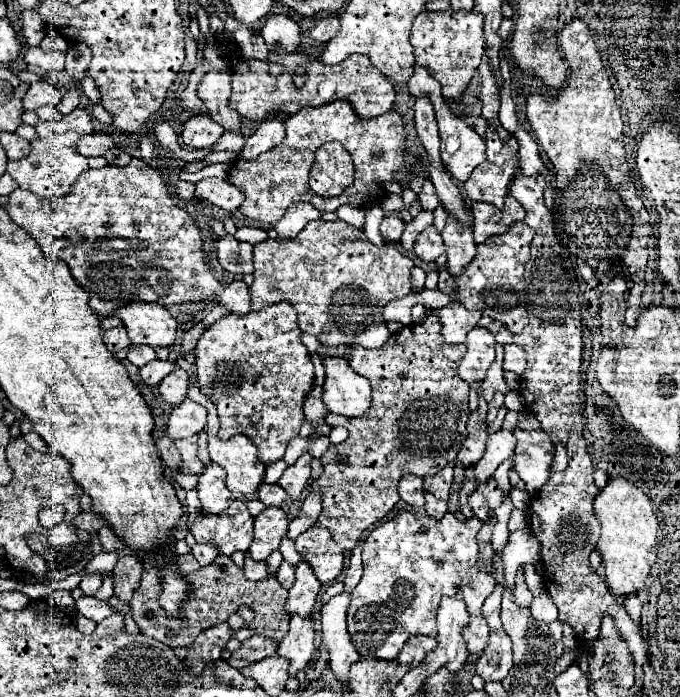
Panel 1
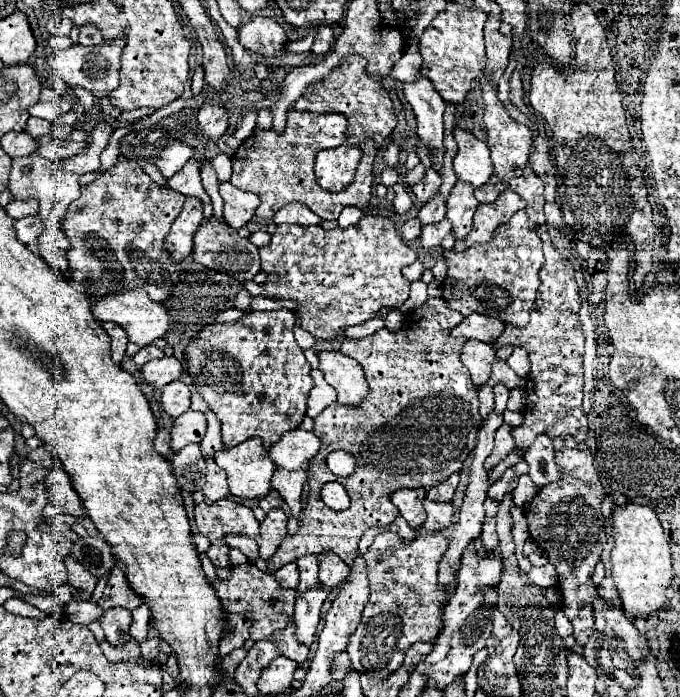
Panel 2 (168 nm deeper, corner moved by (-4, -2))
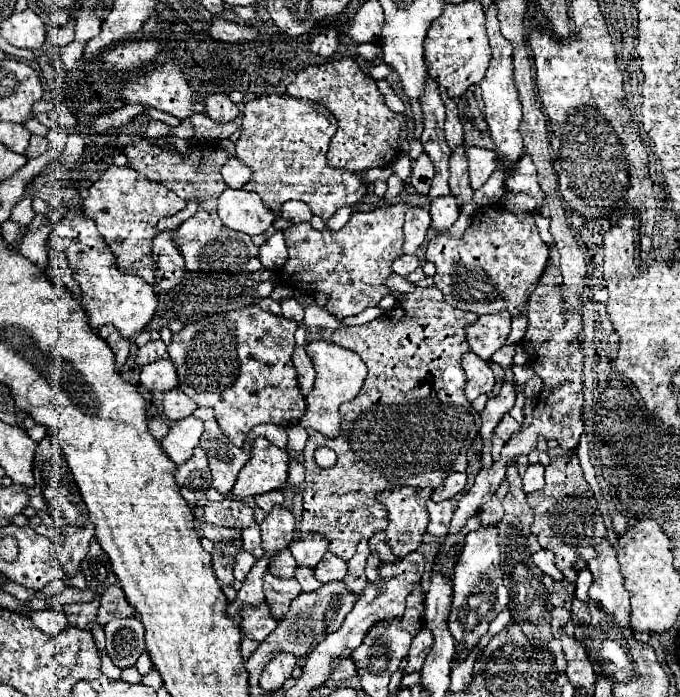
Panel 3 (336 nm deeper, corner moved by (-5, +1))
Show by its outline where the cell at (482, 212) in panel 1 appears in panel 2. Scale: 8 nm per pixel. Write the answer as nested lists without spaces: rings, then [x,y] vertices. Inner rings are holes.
[[[510,189],[504,191],[504,197],[500,197],[498,201],[488,203],[488,205],[478,205],[478,209],[474,213],[474,227],[472,227],[472,233],[470,233],[468,241],[456,243],[454,251],[464,251],[474,241],[478,241],[478,243],[490,241],[496,227],[504,225],[516,211],[520,211],[524,207],[526,207],[526,201],[520,195],[512,193]]]

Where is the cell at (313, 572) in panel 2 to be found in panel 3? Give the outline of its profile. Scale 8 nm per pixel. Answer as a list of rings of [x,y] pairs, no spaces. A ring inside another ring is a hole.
[[[305,534],[297,538],[289,550],[293,552],[293,558],[299,566],[315,568],[317,562],[323,558],[323,554],[329,550],[329,540],[321,534]]]

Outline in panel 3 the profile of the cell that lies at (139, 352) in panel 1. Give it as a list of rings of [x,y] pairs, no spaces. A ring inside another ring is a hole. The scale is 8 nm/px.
[[[157,340],[157,342],[147,342],[145,346],[139,348],[137,352],[137,364],[139,366],[145,366],[145,364],[151,364],[155,360],[161,360],[167,356],[167,346],[163,344],[163,340]]]

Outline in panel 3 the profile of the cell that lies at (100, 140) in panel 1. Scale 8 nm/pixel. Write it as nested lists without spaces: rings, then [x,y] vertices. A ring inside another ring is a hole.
[[[31,136],[31,142],[29,142],[29,146],[27,146],[25,156],[27,156],[27,158],[37,158],[37,156],[45,154],[45,152],[47,152],[47,148],[49,148],[49,140],[47,140],[47,138]]]

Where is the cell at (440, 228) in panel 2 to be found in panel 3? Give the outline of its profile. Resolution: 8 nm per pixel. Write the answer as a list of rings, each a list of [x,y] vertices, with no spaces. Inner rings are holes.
[[[453,194],[437,198],[437,202],[431,202],[431,218],[433,218],[433,228],[439,232],[445,232],[457,218],[459,218],[459,206]]]

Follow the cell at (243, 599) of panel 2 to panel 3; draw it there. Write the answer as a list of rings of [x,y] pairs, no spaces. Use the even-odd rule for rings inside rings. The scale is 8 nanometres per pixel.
[[[265,572],[263,574],[263,592],[273,610],[273,616],[277,616],[281,620],[285,616],[285,612],[289,610],[289,604],[301,594],[301,586],[295,578],[281,580],[281,578]]]

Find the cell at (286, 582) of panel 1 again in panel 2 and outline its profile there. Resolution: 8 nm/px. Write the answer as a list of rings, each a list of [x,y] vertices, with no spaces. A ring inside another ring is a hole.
[[[288,563],[280,569],[276,569],[274,577],[284,589],[296,589],[296,585],[298,585],[298,567],[296,567],[296,563]]]

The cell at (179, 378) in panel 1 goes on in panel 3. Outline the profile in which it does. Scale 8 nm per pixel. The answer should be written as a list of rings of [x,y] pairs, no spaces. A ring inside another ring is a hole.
[[[173,388],[173,390],[167,390],[163,394],[163,410],[165,410],[165,416],[169,420],[183,420],[187,416],[191,416],[195,410],[197,410],[197,404],[193,400],[189,400],[181,388]]]

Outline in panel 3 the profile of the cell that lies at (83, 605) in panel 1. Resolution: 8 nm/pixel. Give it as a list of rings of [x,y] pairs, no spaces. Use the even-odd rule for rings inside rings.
[[[115,618],[105,626],[107,656],[117,668],[135,666],[141,652],[145,652],[145,634],[141,622],[133,618]]]

